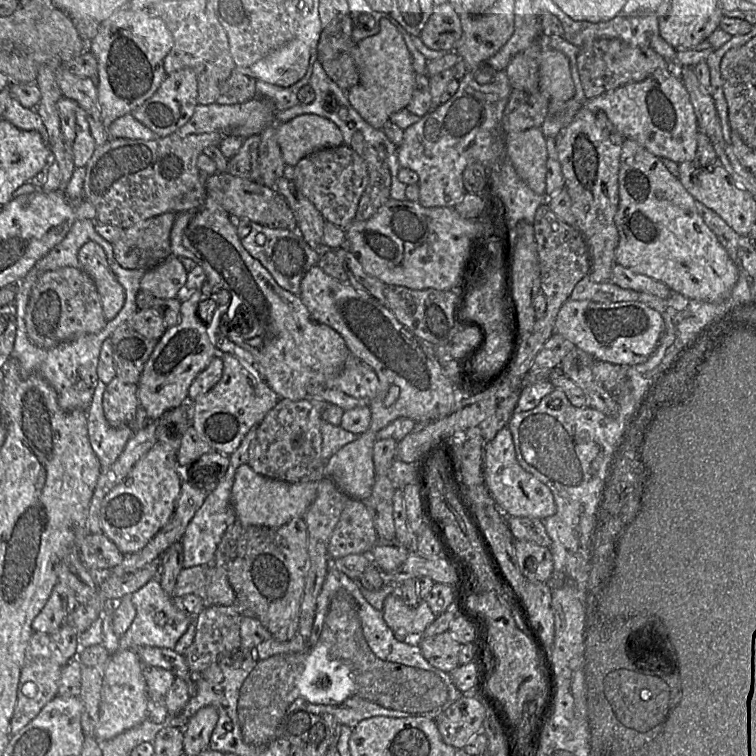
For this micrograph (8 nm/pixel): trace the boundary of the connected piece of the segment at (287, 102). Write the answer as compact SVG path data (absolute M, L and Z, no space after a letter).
M309 67L306 75L300 81L290 87L282 87L257 80L257 97L270 101L275 108L275 113L295 107L298 104L302 104L298 99L298 91L301 89L301 87L308 85L311 74L312 69Z

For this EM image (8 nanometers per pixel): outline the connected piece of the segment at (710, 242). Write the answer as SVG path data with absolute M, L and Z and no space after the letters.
M626 139L622 147L622 153L620 158L620 169L618 176L619 184L619 203L618 208L614 217L614 222L618 231L618 243L615 250L615 263L619 264L631 271L646 275L660 283L665 284L671 292L681 294L686 298L700 301L700 302L716 302L725 298L738 279L738 271L729 257L726 250L717 240L716 236L711 232L711 230L706 226L703 219L699 215L696 208L696 200L693 196L684 188L683 184L680 182L679 178L672 175L664 162L657 156L650 153L642 145L637 143L632 139Z

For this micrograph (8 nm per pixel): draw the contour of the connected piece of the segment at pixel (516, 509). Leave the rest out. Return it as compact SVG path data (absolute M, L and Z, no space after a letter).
M508 427L502 428L485 447L484 477L490 494L507 517L544 520L556 511L550 488L523 469L517 461L512 435Z

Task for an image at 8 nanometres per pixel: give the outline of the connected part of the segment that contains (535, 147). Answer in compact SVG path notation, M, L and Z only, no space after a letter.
M530 128L505 136L508 156L523 181L539 195L545 195L547 138L540 128Z

